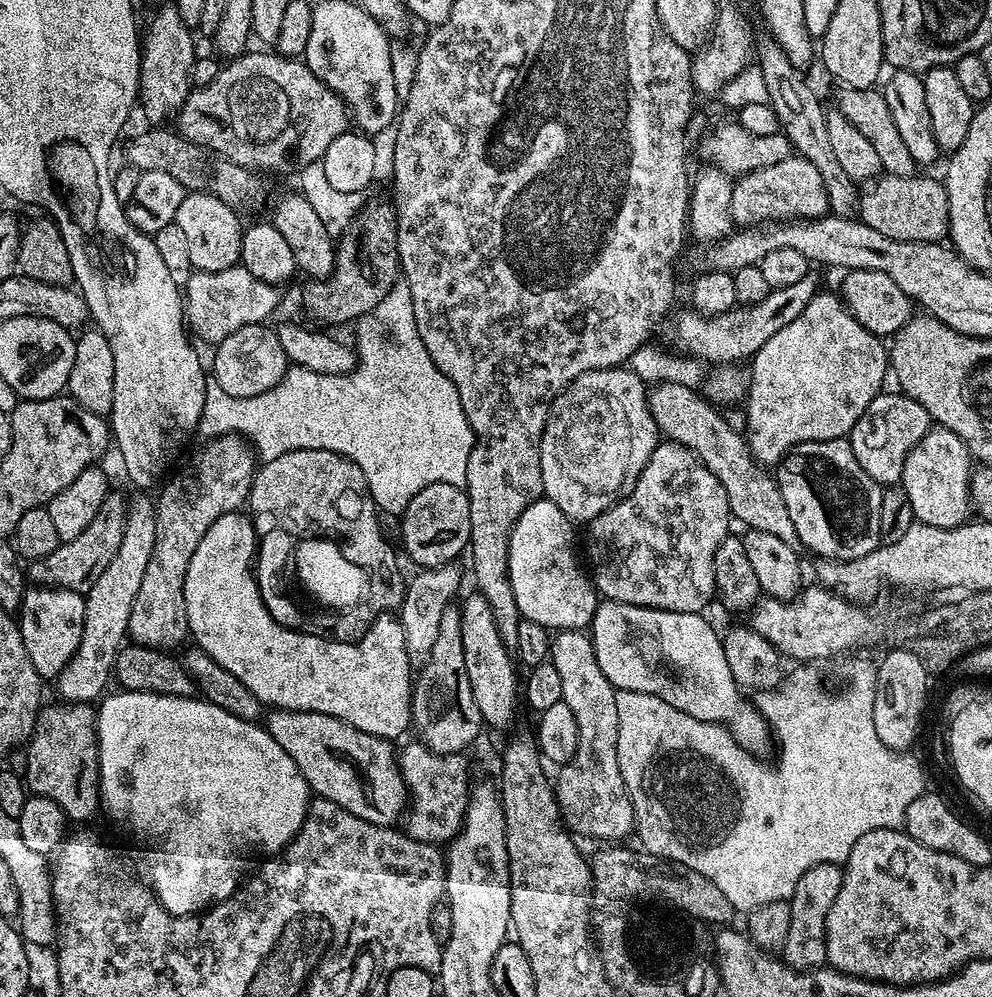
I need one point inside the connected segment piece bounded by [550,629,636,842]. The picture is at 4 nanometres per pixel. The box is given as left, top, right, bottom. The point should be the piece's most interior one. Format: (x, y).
(594, 800)

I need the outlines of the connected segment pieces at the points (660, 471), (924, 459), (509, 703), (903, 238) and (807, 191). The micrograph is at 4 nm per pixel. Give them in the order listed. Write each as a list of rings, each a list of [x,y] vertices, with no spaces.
[[[671,442],[657,443],[656,449],[650,454],[642,474],[636,479],[636,484],[627,496],[616,501],[612,507],[606,509],[602,514],[598,514],[587,525],[588,528],[588,556],[592,559],[590,565],[590,577],[595,584],[596,590],[604,600],[613,600],[618,603],[630,603],[634,606],[657,608],[660,611],[672,612],[694,612],[703,613],[704,607],[717,595],[716,579],[714,578],[714,554],[718,554],[718,546],[730,535],[728,520],[732,516],[732,511],[726,498],[726,490],[722,490],[722,482],[714,478],[702,461],[700,461],[692,451],[681,444]]]
[[[939,426],[929,428],[918,446],[910,450],[900,475],[900,484],[906,498],[910,498],[910,510],[914,510],[916,520],[939,528],[956,528],[969,523],[972,499],[968,482],[973,467],[974,461],[958,434]]]
[[[473,591],[473,596],[462,604],[462,646],[466,654],[466,674],[478,702],[481,721],[492,728],[508,728],[516,720],[516,711],[522,708],[522,680],[516,677],[517,661],[504,643],[494,618],[494,610],[480,591]]]
[[[920,175],[877,176],[859,193],[859,220],[878,230],[878,234],[886,234],[886,238],[894,238],[898,242],[935,244],[943,241],[949,235],[946,190],[937,177],[935,180],[932,176]]]
[[[795,154],[782,162],[774,162],[774,166],[747,172],[733,183],[732,188],[730,210],[732,223],[736,226],[755,226],[786,220],[816,220],[820,216],[829,215],[822,174],[818,174],[814,162]]]

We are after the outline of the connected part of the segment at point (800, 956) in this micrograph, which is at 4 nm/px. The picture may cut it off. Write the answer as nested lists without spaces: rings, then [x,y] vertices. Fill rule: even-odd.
[[[819,864],[798,882],[796,892],[790,897],[792,905],[792,922],[790,934],[786,938],[782,949],[782,956],[793,968],[811,970],[821,967],[828,958],[828,942],[826,940],[826,926],[830,908],[838,898],[844,885],[845,869],[840,864]]]

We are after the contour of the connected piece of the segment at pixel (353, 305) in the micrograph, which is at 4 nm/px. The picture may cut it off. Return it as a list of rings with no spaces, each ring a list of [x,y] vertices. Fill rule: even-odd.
[[[387,199],[384,200],[372,200],[363,205],[360,211],[352,217],[352,223],[344,229],[342,235],[339,237],[338,243],[336,244],[336,264],[332,267],[332,272],[324,280],[313,280],[307,281],[308,285],[304,288],[304,308],[317,320],[317,325],[328,326],[324,324],[348,324],[351,325],[353,322],[360,319],[362,316],[369,315],[376,307],[378,302],[382,302],[382,298],[386,298],[386,294],[396,285],[396,281],[401,279],[402,273],[400,271],[400,255],[398,254],[398,242],[396,241],[396,210],[395,207]]]

